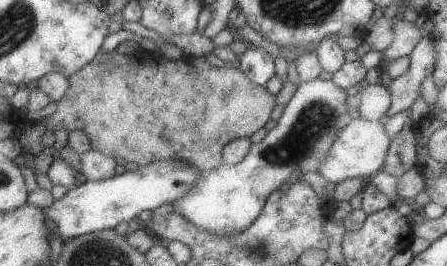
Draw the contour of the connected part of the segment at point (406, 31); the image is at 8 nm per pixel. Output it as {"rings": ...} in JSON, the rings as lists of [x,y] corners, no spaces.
{"rings":[[[393,20],[392,24],[392,43],[383,49],[381,52],[381,62],[379,68],[381,69],[379,84],[385,89],[390,84],[391,78],[385,70],[386,63],[390,63],[390,59],[396,59],[400,56],[409,56],[418,45],[418,41],[422,39],[418,29],[414,23],[405,20]]]}

